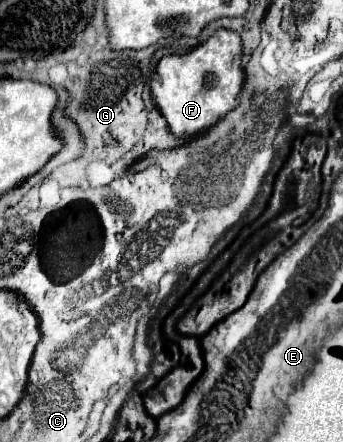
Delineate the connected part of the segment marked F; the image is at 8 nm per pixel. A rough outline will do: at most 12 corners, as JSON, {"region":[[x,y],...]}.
{"region":[[231,29],[165,55],[151,91],[175,137],[237,107],[243,41]]}

